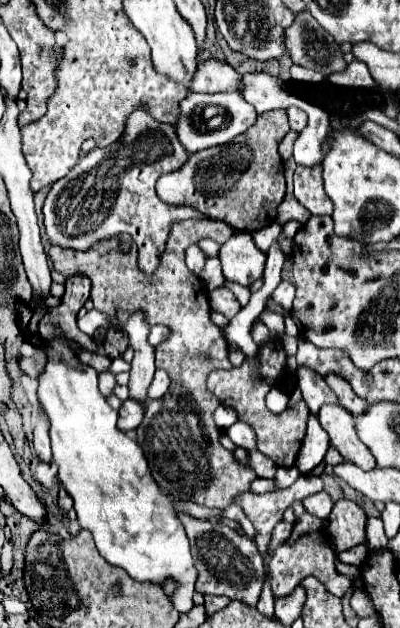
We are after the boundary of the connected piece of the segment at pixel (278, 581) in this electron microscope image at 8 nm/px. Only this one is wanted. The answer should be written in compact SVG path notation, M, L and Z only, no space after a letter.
M294 501L292 509L294 509L294 515L296 515L292 533L276 549L276 553L272 555L272 561L270 561L270 579L272 579L274 597L284 597L284 595L292 593L298 587L298 583L308 575L314 575L332 595L344 597L344 593L352 587L352 581L346 575L336 571L336 567L334 567L334 549L328 545L328 537L324 535L322 521L318 517L312 517L304 509L302 501Z

